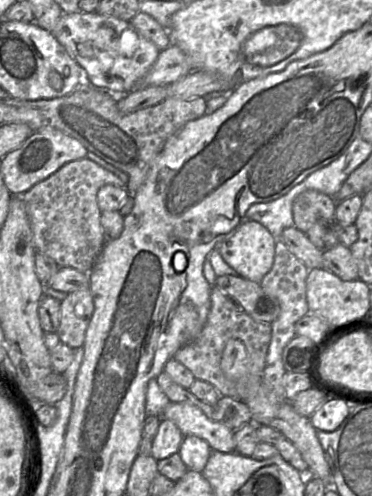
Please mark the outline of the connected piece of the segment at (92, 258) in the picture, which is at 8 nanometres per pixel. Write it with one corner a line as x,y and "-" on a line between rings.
85,157
66,163
22,194
35,251
54,259
60,267
89,273
105,244
97,202
98,190
104,185
125,187
118,176

